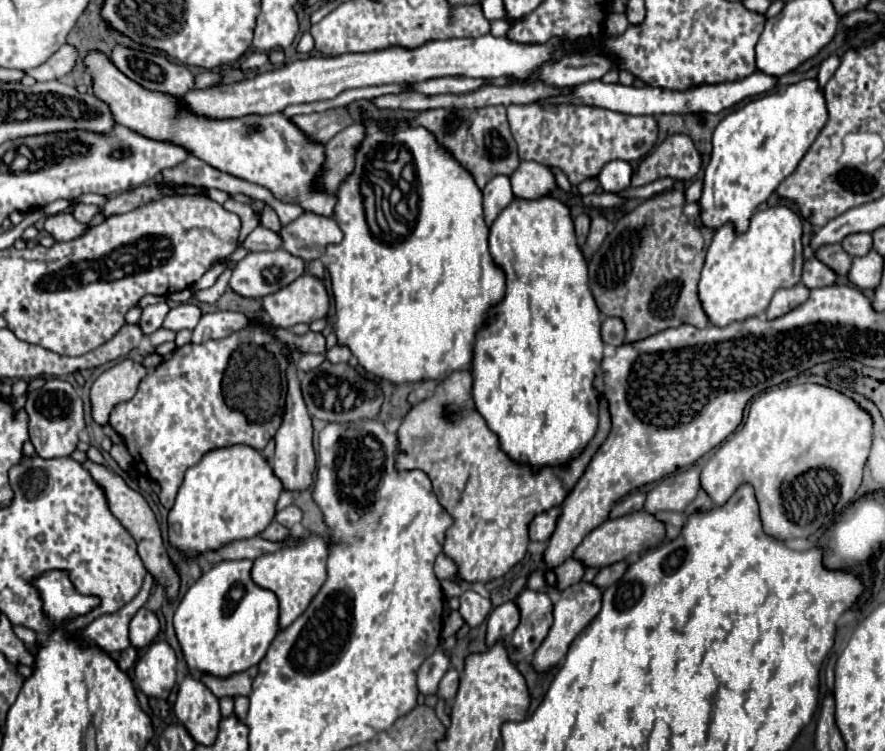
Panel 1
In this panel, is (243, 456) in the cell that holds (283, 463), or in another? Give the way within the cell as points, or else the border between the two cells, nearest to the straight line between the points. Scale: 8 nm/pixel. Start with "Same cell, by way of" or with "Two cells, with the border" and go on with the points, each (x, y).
Two cells, with the border (271, 464), (274, 474), (277, 476), (277, 479), (281, 481), (284, 490)

